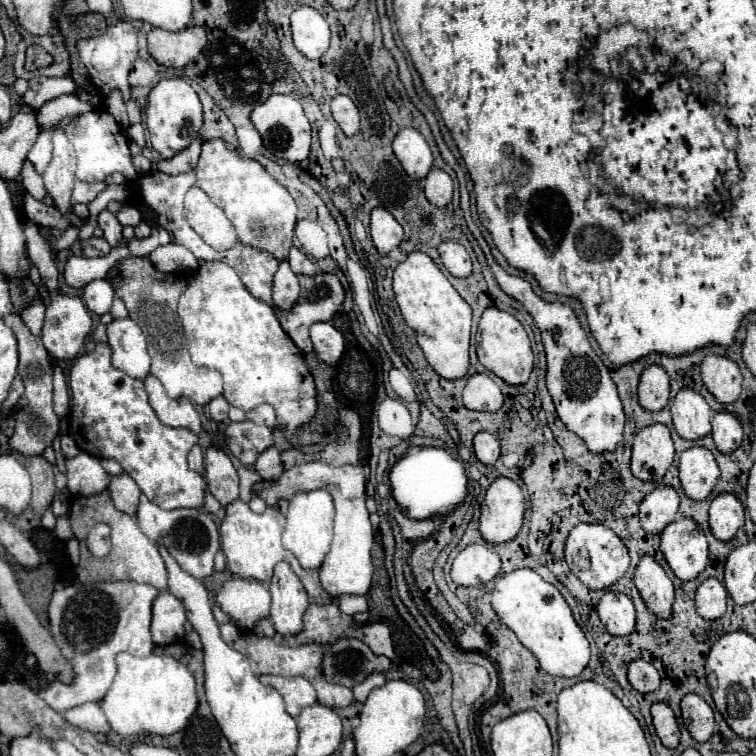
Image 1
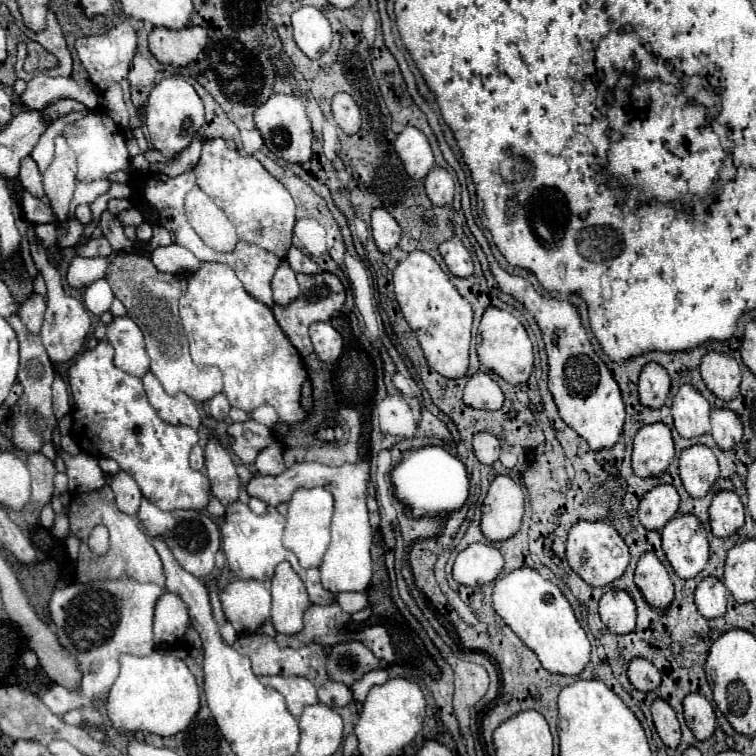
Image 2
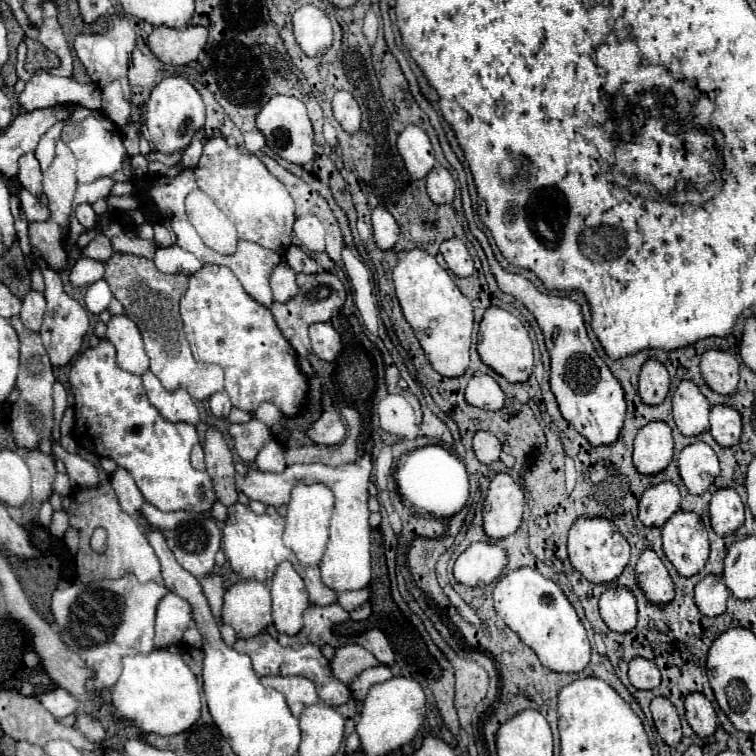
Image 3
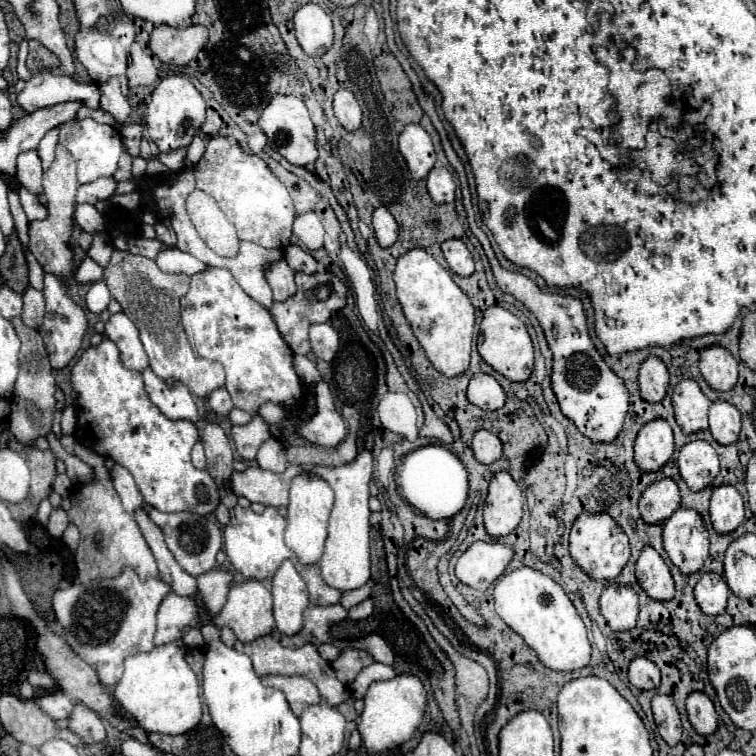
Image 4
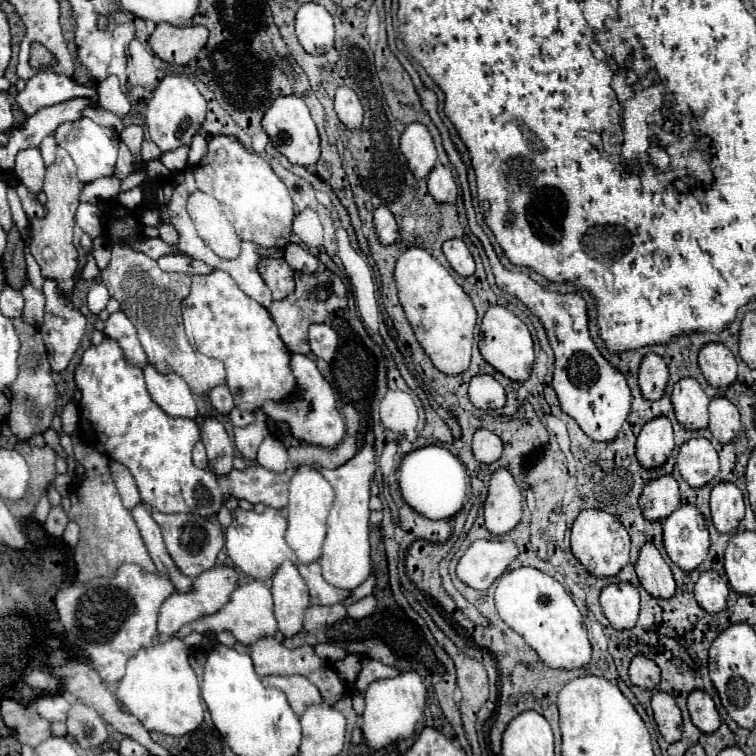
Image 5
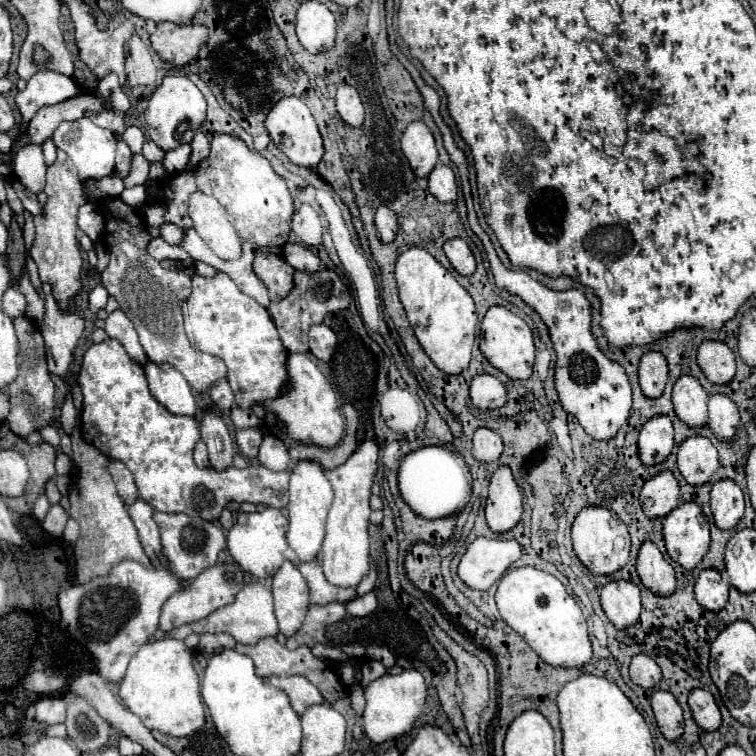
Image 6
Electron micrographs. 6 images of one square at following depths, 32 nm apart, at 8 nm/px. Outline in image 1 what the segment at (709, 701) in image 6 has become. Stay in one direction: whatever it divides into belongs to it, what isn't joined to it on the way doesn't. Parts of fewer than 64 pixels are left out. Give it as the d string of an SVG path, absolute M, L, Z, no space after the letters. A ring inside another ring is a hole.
M698 694L684 696L682 718L684 718L684 724L690 730L694 740L706 742L714 734L714 726L716 726L714 712L702 696L698 696Z

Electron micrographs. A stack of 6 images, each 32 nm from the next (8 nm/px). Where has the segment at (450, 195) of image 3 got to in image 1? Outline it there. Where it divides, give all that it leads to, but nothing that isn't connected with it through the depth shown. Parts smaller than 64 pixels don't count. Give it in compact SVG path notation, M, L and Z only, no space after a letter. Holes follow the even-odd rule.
M432 168L424 180L424 192L426 192L430 204L442 208L442 206L448 206L452 202L454 182L452 182L450 174L446 174L444 170Z

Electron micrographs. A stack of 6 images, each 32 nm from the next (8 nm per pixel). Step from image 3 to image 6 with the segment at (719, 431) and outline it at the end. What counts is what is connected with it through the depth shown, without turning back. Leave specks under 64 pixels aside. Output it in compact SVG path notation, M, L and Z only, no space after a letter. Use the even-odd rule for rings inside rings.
M712 394L708 400L708 428L718 440L728 440L736 434L740 426L740 414L736 402L726 394Z

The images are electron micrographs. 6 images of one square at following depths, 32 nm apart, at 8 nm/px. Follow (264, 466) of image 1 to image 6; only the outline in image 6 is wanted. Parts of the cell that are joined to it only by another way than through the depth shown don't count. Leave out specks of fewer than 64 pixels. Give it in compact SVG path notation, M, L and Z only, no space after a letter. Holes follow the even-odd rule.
M268 434L268 436L264 436L264 442L260 446L258 462L262 466L266 466L268 470L282 472L282 470L290 468L290 454L288 454L288 450L280 438Z

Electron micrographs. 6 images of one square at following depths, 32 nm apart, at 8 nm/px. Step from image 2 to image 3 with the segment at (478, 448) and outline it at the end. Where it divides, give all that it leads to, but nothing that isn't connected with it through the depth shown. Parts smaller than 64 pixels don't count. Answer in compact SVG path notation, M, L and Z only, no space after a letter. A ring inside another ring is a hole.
M480 430L480 432L474 434L472 444L474 444L474 454L482 464L492 464L492 462L496 462L500 458L502 444L494 434Z

